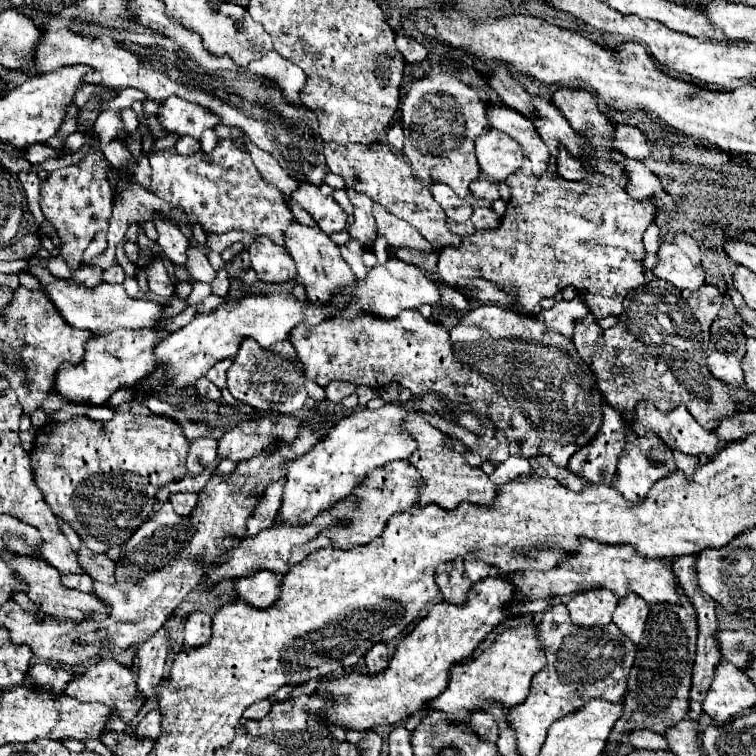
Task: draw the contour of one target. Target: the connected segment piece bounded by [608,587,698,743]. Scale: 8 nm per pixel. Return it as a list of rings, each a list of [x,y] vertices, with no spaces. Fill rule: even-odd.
[[[678,587],[678,595],[680,595],[680,603],[660,603],[660,605],[652,605],[650,609],[650,617],[646,621],[646,629],[642,635],[642,641],[638,643],[638,651],[636,651],[636,659],[634,665],[630,669],[628,675],[628,689],[626,689],[626,697],[624,697],[624,713],[618,719],[618,723],[614,725],[612,733],[610,733],[610,743],[618,743],[624,739],[624,733],[632,731],[632,729],[650,729],[654,733],[664,733],[668,727],[676,725],[676,721],[680,719],[688,719],[688,693],[692,689],[692,665],[694,665],[694,657],[696,657],[696,611],[692,607],[692,603],[688,601],[688,597],[684,595],[682,587]]]

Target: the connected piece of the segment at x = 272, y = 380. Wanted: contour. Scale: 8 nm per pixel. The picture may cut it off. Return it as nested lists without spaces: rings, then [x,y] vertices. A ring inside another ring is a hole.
[[[244,339],[230,369],[228,369],[228,391],[234,399],[266,413],[284,413],[292,415],[302,409],[306,401],[304,389],[304,371],[296,351],[290,347],[288,341],[276,343],[272,349],[264,349],[256,345],[252,339]]]

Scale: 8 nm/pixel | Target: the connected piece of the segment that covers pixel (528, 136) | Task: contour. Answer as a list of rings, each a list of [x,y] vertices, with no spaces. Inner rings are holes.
[[[496,105],[488,113],[488,121],[490,121],[490,127],[510,135],[516,143],[520,143],[520,147],[524,149],[524,155],[530,159],[530,167],[536,177],[540,177],[546,171],[550,151],[542,141],[542,137],[538,135],[532,121],[528,121],[524,115],[510,109],[508,105]]]

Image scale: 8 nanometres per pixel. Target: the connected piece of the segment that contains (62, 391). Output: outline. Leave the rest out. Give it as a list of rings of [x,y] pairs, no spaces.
[[[118,329],[116,333],[94,337],[86,343],[86,367],[64,363],[56,371],[52,391],[74,405],[104,405],[114,391],[128,389],[138,381],[142,381],[148,373],[152,373],[156,365],[154,347],[166,335],[168,333],[162,329],[144,329],[144,331]]]

